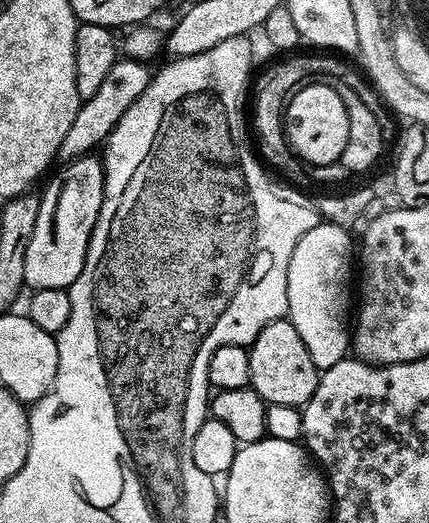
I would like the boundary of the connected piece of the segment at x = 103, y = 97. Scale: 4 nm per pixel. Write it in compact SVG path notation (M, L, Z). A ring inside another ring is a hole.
M118 58L115 66L111 66L111 71L107 73L107 78L103 78L103 86L99 86L99 90L95 90L91 98L81 101L81 109L75 114L75 122L71 130L67 130L67 138L63 138L61 143L59 156L62 161L75 160L104 145L113 133L113 127L123 118L123 114L127 114L127 110L140 98L143 90L147 90L151 68L149 72L143 61L141 58Z

